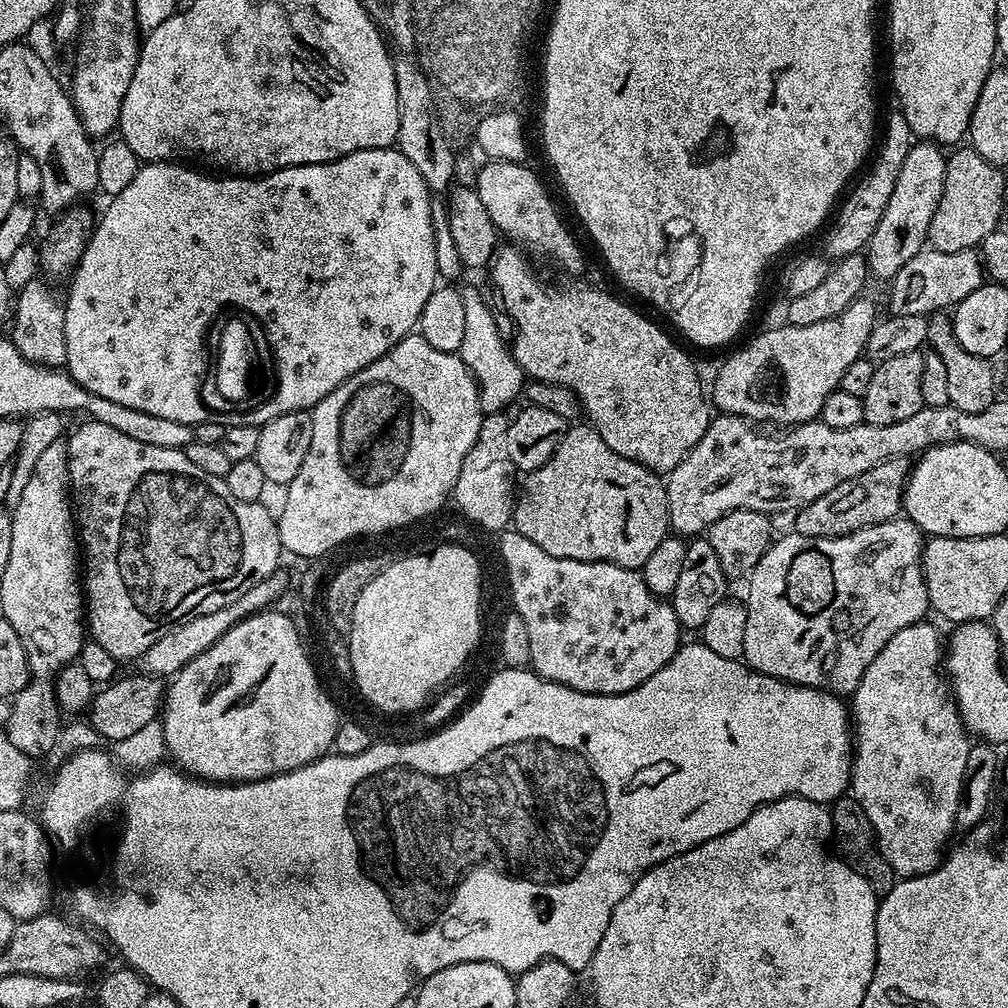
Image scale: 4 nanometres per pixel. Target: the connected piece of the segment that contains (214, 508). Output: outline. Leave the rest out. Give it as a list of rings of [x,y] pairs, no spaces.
[[[91,418],[76,428],[72,437],[67,437],[69,485],[71,503],[74,505],[74,519],[78,525],[78,540],[82,545],[82,585],[86,593],[86,624],[90,629],[91,639],[98,646],[110,650],[110,654],[118,661],[135,661],[143,652],[150,650],[162,634],[166,634],[174,626],[184,620],[194,618],[198,614],[210,614],[214,610],[222,610],[222,606],[230,606],[237,598],[242,598],[250,586],[258,586],[266,577],[273,575],[280,564],[282,549],[280,547],[280,529],[275,515],[272,516],[260,502],[241,502],[230,494],[230,486],[222,478],[214,478],[214,474],[206,474],[198,466],[193,466],[190,458],[186,458],[183,450],[165,450],[163,446],[146,446],[142,442],[114,430],[114,426],[106,426],[106,422],[98,422]]]

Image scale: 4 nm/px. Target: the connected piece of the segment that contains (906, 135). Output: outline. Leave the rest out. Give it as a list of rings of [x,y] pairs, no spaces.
[[[892,110],[885,124],[883,121],[882,136],[883,132],[884,141],[881,144],[879,141],[878,147],[875,149],[874,159],[871,161],[871,164],[873,163],[872,169],[868,173],[865,171],[855,181],[855,184],[857,183],[856,189],[854,189],[854,184],[854,187],[843,197],[842,203],[835,209],[834,215],[831,217],[832,229],[829,230],[828,237],[824,240],[825,250],[823,249],[823,251],[833,261],[839,262],[846,256],[854,256],[867,249],[874,230],[878,230],[878,222],[882,222],[882,213],[886,210],[886,205],[890,203],[890,194],[894,194],[894,186],[898,182],[902,162],[906,162],[906,154],[913,146],[914,137],[910,126],[898,110]]]

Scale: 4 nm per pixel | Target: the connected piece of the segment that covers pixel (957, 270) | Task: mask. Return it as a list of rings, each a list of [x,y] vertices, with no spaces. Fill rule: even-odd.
[[[928,246],[914,254],[914,258],[910,258],[910,262],[906,262],[906,266],[902,266],[892,277],[887,311],[893,316],[938,314],[943,311],[942,308],[955,309],[956,304],[966,298],[966,294],[974,294],[974,290],[985,283],[984,262],[976,248],[943,252]]]

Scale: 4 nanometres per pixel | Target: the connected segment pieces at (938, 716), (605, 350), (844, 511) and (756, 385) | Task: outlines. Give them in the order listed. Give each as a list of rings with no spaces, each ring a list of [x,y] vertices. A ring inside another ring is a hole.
[[[929,622],[911,624],[906,630],[898,630],[882,650],[878,650],[878,658],[866,666],[866,674],[858,682],[856,691],[850,696],[850,720],[854,725],[854,751],[852,758],[852,778],[850,781],[850,795],[866,810],[866,818],[870,818],[872,832],[876,836],[876,845],[880,853],[890,862],[890,866],[896,872],[897,877],[921,876],[930,870],[940,867],[942,857],[949,843],[948,835],[953,834],[956,827],[955,815],[958,813],[959,796],[963,793],[963,771],[966,767],[967,752],[970,747],[970,736],[960,718],[960,710],[956,706],[956,698],[952,694],[951,687],[942,671],[942,657],[946,652],[946,644],[940,640],[940,632]]]
[[[512,248],[506,249],[505,252],[504,249],[497,251],[487,275],[489,274],[488,284],[492,287],[490,303],[496,325],[500,333],[506,337],[512,350],[512,356],[518,362],[518,366],[522,366],[525,377],[566,386],[580,399],[583,415],[585,417],[588,415],[587,423],[590,427],[600,435],[602,442],[606,442],[606,446],[610,446],[610,450],[622,454],[622,458],[630,458],[657,474],[667,474],[675,470],[678,462],[682,462],[684,455],[690,450],[694,450],[694,446],[698,446],[702,434],[706,434],[710,419],[710,411],[708,412],[710,400],[706,395],[705,385],[700,382],[698,374],[695,372],[693,357],[688,357],[654,321],[647,320],[638,309],[631,308],[630,305],[623,304],[620,300],[615,300],[610,293],[603,292],[602,289],[595,288],[592,284],[568,284],[564,288],[548,285],[546,281],[540,280],[539,274],[532,269],[531,262],[527,260],[529,257],[523,251]]]
[[[907,456],[886,458],[886,462],[870,466],[870,470],[858,474],[854,479],[834,486],[834,490],[826,490],[822,498],[814,498],[814,502],[795,509],[795,535],[806,538],[838,538],[897,519],[904,507],[904,488],[908,485],[909,473],[910,460]]]
[[[861,294],[854,302],[850,302],[850,306],[846,306],[846,310],[822,322],[814,322],[810,326],[794,326],[789,323],[780,330],[758,331],[749,344],[742,345],[728,361],[724,360],[720,364],[717,378],[710,384],[711,403],[715,407],[717,404],[721,413],[740,416],[743,420],[753,422],[765,420],[768,423],[765,425],[768,426],[791,426],[815,421],[822,410],[822,402],[826,402],[832,391],[840,386],[842,374],[846,374],[846,369],[865,355],[877,319],[875,302],[868,294]]]

